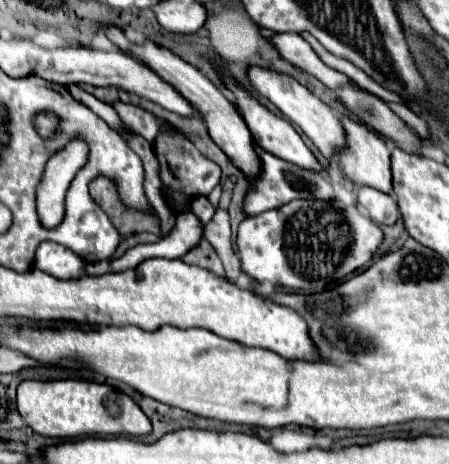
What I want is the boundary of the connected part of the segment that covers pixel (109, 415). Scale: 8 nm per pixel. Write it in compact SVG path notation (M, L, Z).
M24 380L18 386L16 404L26 424L34 432L42 436L50 436L50 438L78 438L82 434L86 436L142 436L152 430L148 416L140 410L140 406L128 394L108 384L98 384L98 382L88 382L88 380L50 380L50 382Z

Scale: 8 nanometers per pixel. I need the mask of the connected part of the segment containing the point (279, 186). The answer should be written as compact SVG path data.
M254 146L260 160L262 160L262 172L258 176L258 180L254 182L254 186L248 188L248 194L246 194L246 202L244 202L244 210L248 216L256 216L264 210L272 210L272 208L278 208L294 198L324 198L324 200L330 200L334 198L334 190L328 182L328 178L324 178L322 174L316 174L316 172L308 172L304 168L296 168L294 164L288 164L284 160L276 160L272 154L264 152L262 148Z

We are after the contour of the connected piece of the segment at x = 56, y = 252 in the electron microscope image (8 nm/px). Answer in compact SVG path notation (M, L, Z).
M50 240L40 242L34 266L60 280L76 280L86 274L86 264L80 256L76 256L76 252Z

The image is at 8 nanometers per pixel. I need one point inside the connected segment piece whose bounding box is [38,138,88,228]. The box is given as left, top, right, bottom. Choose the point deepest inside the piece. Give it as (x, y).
(63, 166)

